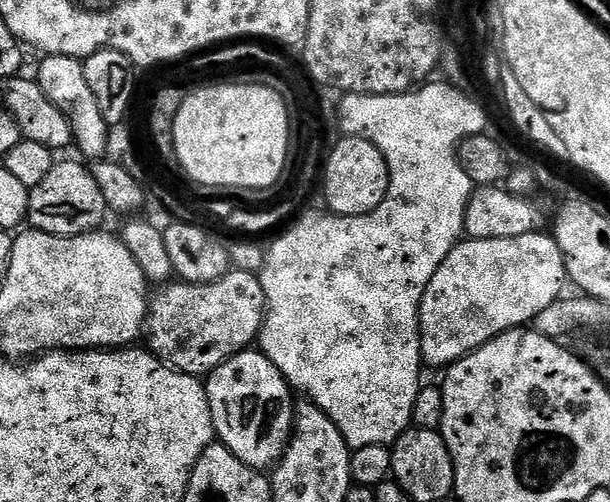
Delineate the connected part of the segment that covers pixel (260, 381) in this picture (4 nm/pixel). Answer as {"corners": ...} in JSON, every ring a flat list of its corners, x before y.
{"corners":[[260,349,242,350,240,354,228,358,223,365,215,367,205,382,205,391,213,417,213,428,220,445,239,456,243,464,252,466,254,470,265,472,276,467,284,458,295,433,295,401,293,402,294,391,289,381,282,376,275,363,261,353]]}

